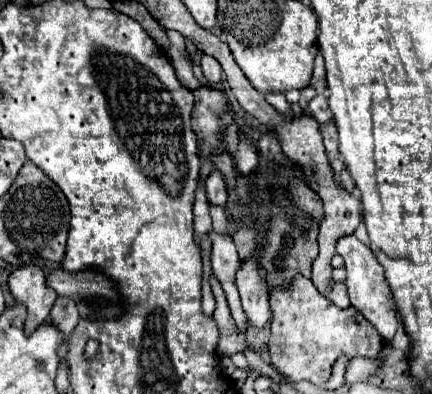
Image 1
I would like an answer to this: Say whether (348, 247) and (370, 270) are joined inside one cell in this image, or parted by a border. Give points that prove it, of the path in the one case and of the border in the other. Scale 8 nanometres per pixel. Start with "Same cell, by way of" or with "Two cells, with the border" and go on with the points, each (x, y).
Same cell, by way of (352, 240), (370, 264)

